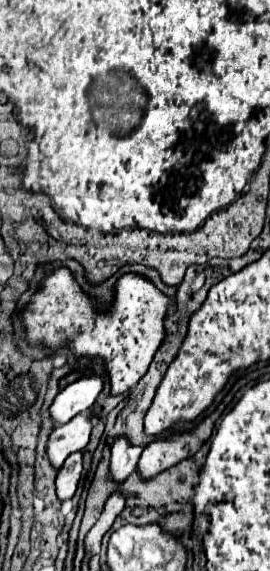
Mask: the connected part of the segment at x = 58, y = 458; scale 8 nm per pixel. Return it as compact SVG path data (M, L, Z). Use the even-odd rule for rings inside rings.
M74 416L64 426L54 428L46 442L46 454L50 464L58 470L70 454L84 450L90 440L90 430L92 430L92 422L84 416Z

